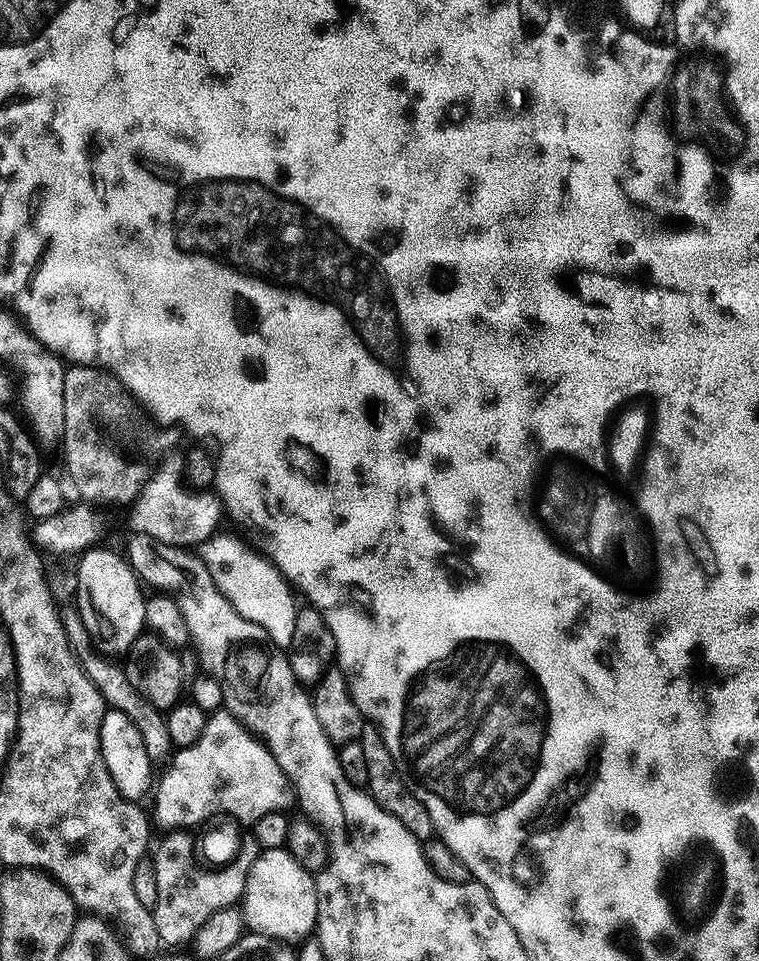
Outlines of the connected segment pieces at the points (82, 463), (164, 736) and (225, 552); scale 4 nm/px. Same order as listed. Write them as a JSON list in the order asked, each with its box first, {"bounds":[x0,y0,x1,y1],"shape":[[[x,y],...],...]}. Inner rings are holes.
[{"bounds":[62,364,176,506],"shape":[[[74,364],[65,371],[64,374],[64,435],[62,443],[64,443],[64,464],[68,467],[68,476],[72,479],[72,484],[76,487],[76,492],[81,501],[87,502],[93,506],[104,506],[100,504],[125,504],[131,505],[136,497],[140,495],[140,491],[147,484],[148,479],[151,478],[154,471],[154,464],[151,464],[148,459],[151,456],[160,458],[165,455],[173,447],[172,444],[176,440],[176,436],[172,430],[165,430],[161,425],[155,423],[147,411],[142,407],[139,400],[124,387],[124,383],[113,376],[111,372],[103,368],[93,368],[90,364]]]},{"bounds":[62,606,170,762],"shape":[[[68,606],[65,611],[63,609],[62,621],[72,655],[76,657],[77,663],[80,664],[86,678],[94,684],[98,694],[102,694],[105,705],[111,711],[126,714],[126,718],[130,718],[130,722],[134,722],[134,726],[138,726],[138,734],[142,734],[142,742],[146,745],[146,754],[151,760],[154,762],[167,761],[170,756],[170,745],[168,734],[164,731],[164,716],[161,709],[155,708],[146,698],[142,698],[142,694],[138,694],[138,690],[134,690],[130,678],[126,678],[123,667],[115,659],[96,651],[80,613],[76,611],[75,607]]]},{"bounds":[199,534,298,650],"shape":[[[223,534],[212,536],[205,544],[199,545],[200,561],[210,570],[210,578],[214,578],[214,586],[222,590],[230,606],[234,606],[234,610],[238,610],[242,618],[262,626],[262,630],[268,632],[268,637],[272,639],[275,647],[281,650],[291,649],[294,618],[298,607],[294,589],[263,552],[253,547],[247,539],[244,540]]]}]

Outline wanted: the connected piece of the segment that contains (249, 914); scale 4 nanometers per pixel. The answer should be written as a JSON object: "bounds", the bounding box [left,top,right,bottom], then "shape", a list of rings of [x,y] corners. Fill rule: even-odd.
{"bounds":[242,847,318,942],"shape":[[[287,847],[266,848],[252,863],[242,897],[244,923],[260,936],[300,942],[313,935],[318,914],[316,878],[290,855]]]}

